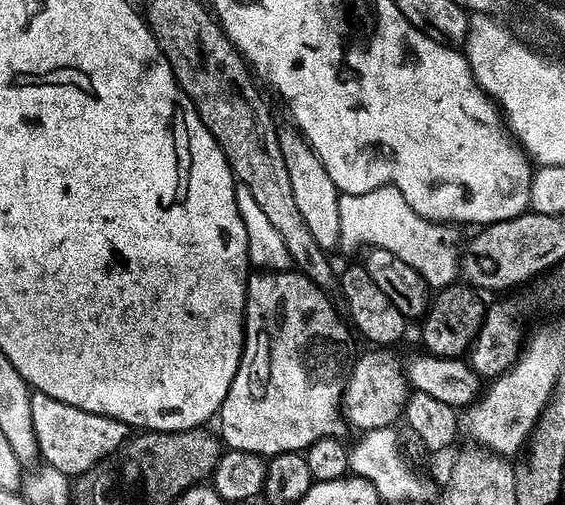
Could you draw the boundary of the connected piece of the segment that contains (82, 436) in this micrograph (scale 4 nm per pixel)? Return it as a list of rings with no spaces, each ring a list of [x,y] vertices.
[[[33,391],[30,398],[30,422],[34,426],[34,438],[38,442],[38,450],[40,451],[39,459],[43,461],[45,465],[59,472],[64,472],[70,478],[80,478],[87,474],[90,469],[94,467],[98,462],[105,460],[107,456],[113,456],[119,448],[124,445],[125,440],[129,439],[130,429],[128,425],[122,423],[120,420],[115,420],[109,416],[103,416],[102,414],[90,414],[90,410],[78,410],[78,406],[66,406],[66,402],[58,402],[58,398],[50,398],[46,394]]]

